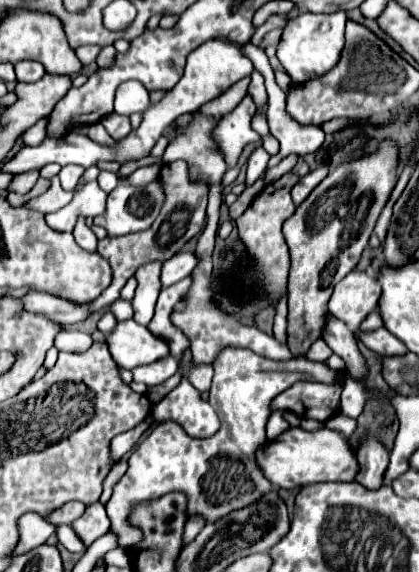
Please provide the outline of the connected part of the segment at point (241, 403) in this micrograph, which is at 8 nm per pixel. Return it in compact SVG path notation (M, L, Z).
M224 349L212 367L214 379L208 401L220 419L220 429L212 437L198 439L190 437L176 421L164 421L138 445L128 459L128 471L116 483L106 503L106 513L112 521L112 529L118 533L120 547L138 545L144 539L144 531L130 523L136 503L154 501L166 493L180 491L188 501L188 517L202 515L206 523L216 523L228 513L250 507L260 497L274 491L274 485L266 479L256 461L256 451L268 443L264 427L272 413L270 405L274 397L302 379L334 381L334 371L324 363L314 363L304 357L274 361L248 349Z

